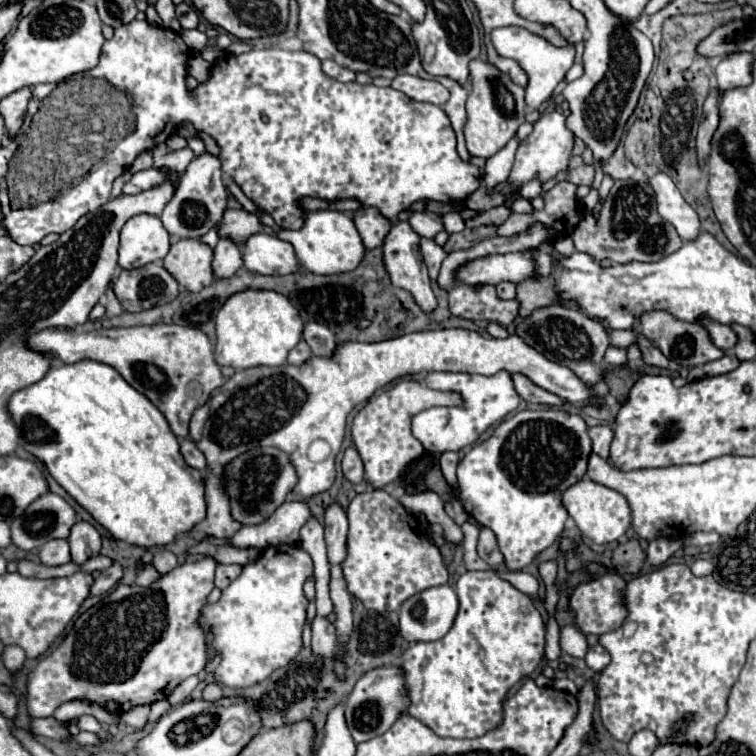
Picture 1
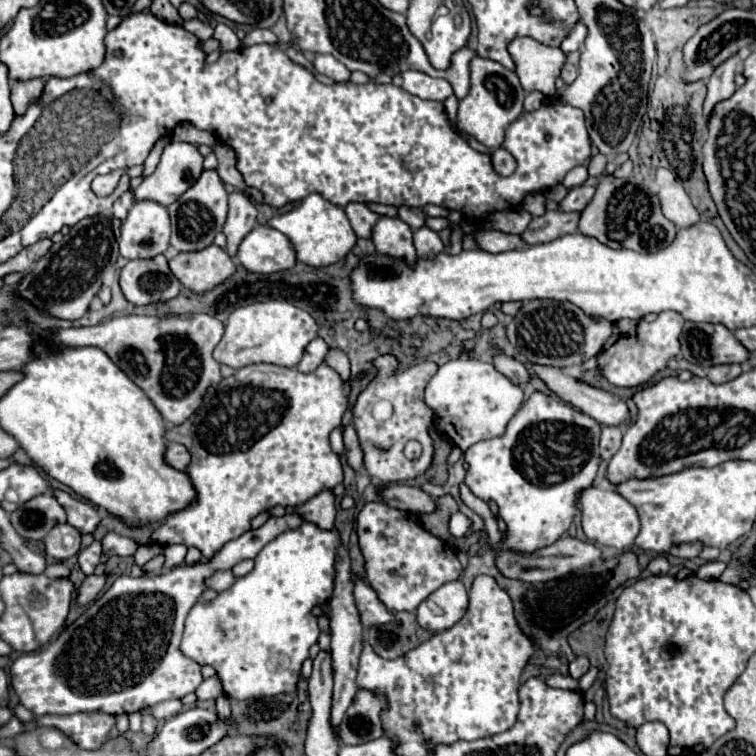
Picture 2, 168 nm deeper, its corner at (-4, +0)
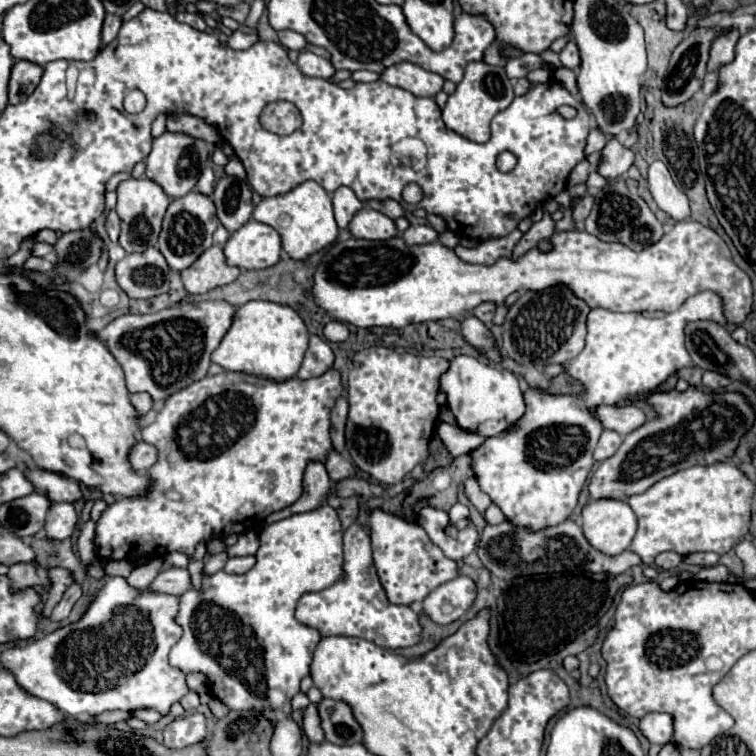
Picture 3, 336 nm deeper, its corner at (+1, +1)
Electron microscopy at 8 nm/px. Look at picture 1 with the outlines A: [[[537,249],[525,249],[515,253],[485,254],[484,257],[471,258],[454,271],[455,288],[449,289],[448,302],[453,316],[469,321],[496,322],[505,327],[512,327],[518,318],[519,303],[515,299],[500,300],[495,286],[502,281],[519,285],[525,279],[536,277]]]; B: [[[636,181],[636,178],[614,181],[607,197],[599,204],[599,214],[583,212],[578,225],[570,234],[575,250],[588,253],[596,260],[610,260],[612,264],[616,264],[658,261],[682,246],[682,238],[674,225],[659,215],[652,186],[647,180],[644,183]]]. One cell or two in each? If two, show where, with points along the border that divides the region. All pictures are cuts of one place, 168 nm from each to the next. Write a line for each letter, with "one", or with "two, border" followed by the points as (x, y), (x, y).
A: two, border (456, 285), (464, 284), (474, 290), (478, 290), (486, 284), (494, 286)
B: one

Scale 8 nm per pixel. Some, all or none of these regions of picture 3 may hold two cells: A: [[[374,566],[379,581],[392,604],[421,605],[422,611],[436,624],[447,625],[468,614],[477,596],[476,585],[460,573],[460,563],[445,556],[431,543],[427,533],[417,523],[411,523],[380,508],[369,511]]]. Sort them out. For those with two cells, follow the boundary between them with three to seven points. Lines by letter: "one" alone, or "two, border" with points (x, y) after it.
A: two, border (460, 575), (437, 585), (421, 601), (421, 604)

